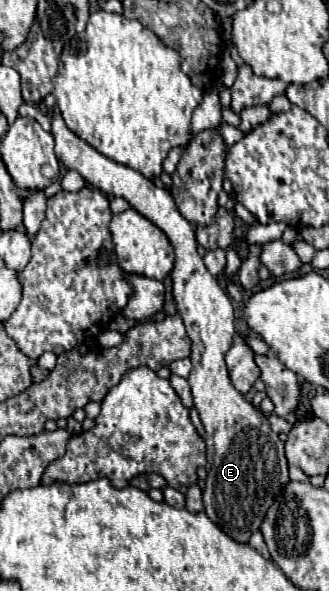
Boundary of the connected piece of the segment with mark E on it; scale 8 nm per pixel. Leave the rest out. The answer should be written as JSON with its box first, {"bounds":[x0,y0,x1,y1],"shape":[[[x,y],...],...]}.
{"bounds":[46,108,290,544],"shape":[[[48,108],[46,116],[52,122],[52,136],[56,140],[54,150],[58,160],[68,170],[76,170],[88,184],[102,190],[106,196],[124,198],[134,210],[156,224],[168,236],[174,248],[176,262],[170,274],[172,294],[192,340],[190,360],[194,368],[188,376],[188,382],[192,388],[194,406],[198,408],[202,426],[206,430],[208,478],[204,488],[204,508],[206,516],[222,532],[240,544],[248,544],[248,538],[260,530],[268,508],[280,490],[290,482],[290,478],[288,462],[284,456],[284,442],[280,442],[278,434],[272,432],[268,418],[232,386],[228,376],[224,356],[236,336],[232,302],[220,288],[218,280],[204,266],[202,256],[196,252],[198,242],[194,236],[194,226],[180,214],[172,194],[164,188],[158,188],[140,172],[102,156],[98,150],[70,132],[54,108]]]}

